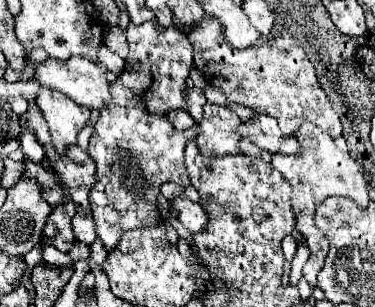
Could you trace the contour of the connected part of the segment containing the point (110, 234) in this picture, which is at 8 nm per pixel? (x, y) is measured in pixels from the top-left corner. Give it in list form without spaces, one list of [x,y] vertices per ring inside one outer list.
[[[145,22],[141,26],[129,26],[127,28],[127,42],[129,42],[129,56],[127,66],[115,82],[109,84],[111,100],[99,110],[101,116],[95,124],[95,134],[89,142],[89,156],[95,162],[95,186],[89,192],[89,202],[93,210],[93,218],[97,224],[97,236],[103,240],[107,250],[113,250],[117,240],[123,232],[145,228],[157,222],[159,208],[155,204],[155,198],[159,196],[159,186],[167,180],[189,180],[185,164],[183,164],[183,150],[185,144],[199,134],[199,124],[193,128],[181,132],[175,130],[173,124],[165,118],[167,110],[185,108],[185,80],[189,76],[189,70],[193,68],[193,46],[187,40],[187,36],[171,26],[169,30],[157,30],[155,22]]]

